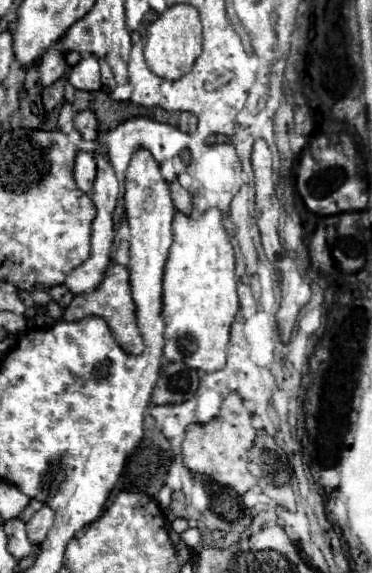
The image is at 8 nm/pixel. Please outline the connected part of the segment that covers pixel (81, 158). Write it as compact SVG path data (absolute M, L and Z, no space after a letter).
M78 152L76 166L74 166L74 178L82 192L92 194L92 184L96 178L96 160L90 152Z

